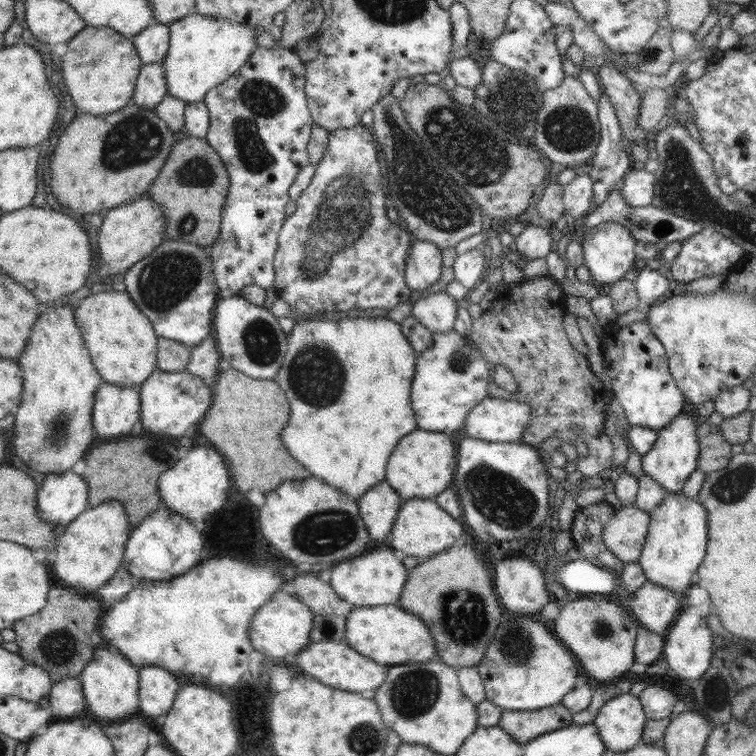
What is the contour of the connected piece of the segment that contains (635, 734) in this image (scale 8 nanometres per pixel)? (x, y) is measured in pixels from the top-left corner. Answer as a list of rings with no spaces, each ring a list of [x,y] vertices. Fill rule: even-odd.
[[[624,693],[605,702],[592,723],[606,751],[626,752],[643,742],[646,721],[639,697]]]

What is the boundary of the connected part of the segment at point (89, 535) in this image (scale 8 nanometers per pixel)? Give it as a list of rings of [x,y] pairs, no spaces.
[[[109,501],[90,507],[61,529],[60,540],[49,567],[56,580],[85,595],[93,595],[121,568],[124,549],[132,527],[125,507],[118,501]]]

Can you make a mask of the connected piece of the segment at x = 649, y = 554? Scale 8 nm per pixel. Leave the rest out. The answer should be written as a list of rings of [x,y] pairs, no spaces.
[[[682,490],[667,492],[666,499],[650,512],[650,530],[637,563],[648,582],[663,586],[683,595],[695,581],[700,563],[703,562],[708,542],[707,510],[686,498]]]

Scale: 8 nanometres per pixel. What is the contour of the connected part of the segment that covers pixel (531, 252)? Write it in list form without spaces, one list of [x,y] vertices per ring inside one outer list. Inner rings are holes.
[[[529,224],[520,234],[515,235],[513,247],[521,256],[520,270],[529,261],[545,257],[552,250],[552,243],[558,236],[554,229],[548,233],[547,229],[532,224]]]

